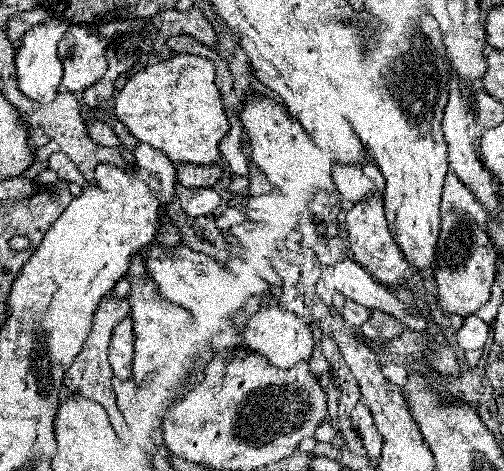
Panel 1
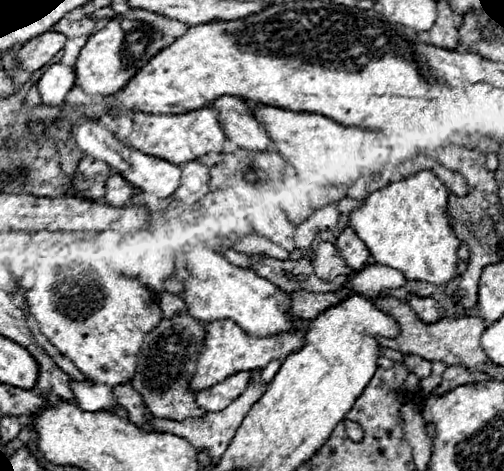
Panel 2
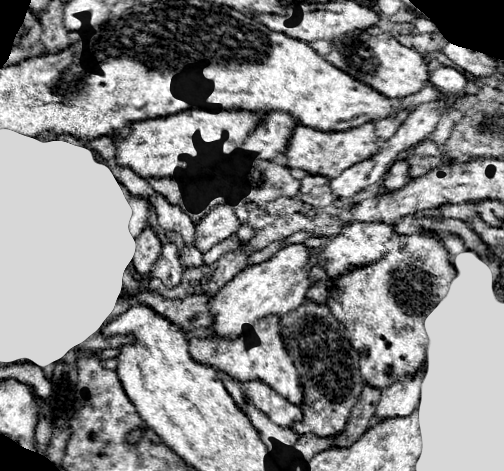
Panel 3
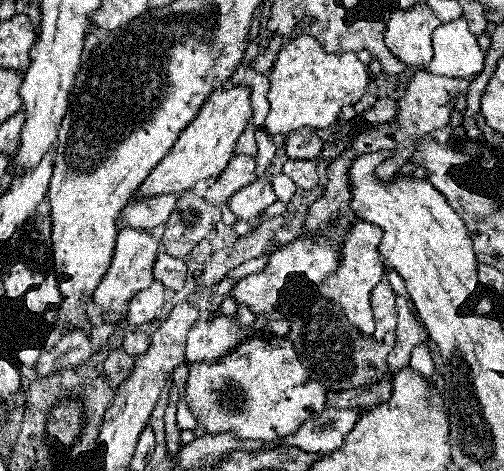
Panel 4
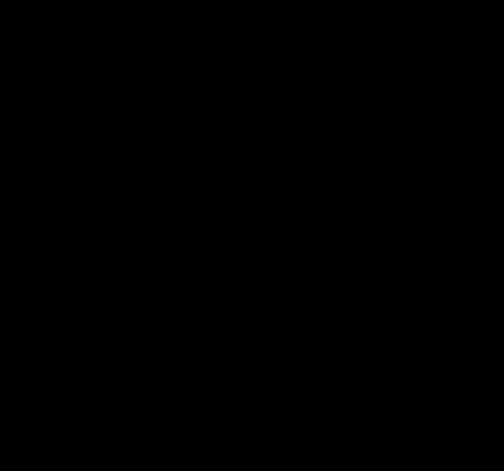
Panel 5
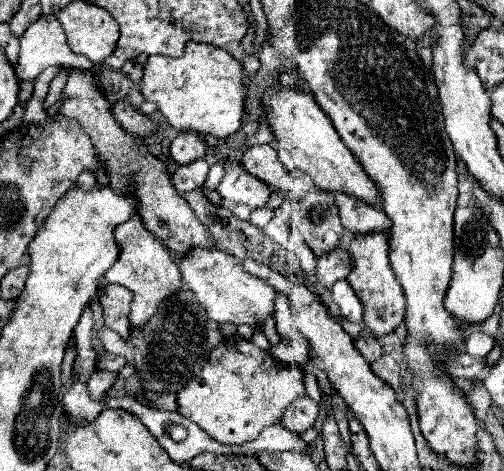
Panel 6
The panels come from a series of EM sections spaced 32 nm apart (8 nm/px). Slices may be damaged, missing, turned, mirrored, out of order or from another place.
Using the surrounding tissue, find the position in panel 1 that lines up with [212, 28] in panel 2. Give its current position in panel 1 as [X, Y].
[441, 153]

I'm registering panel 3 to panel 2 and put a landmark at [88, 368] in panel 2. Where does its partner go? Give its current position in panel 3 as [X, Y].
[404, 370]

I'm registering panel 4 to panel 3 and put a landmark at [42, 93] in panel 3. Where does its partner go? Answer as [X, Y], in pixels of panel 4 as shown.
[222, 0]

